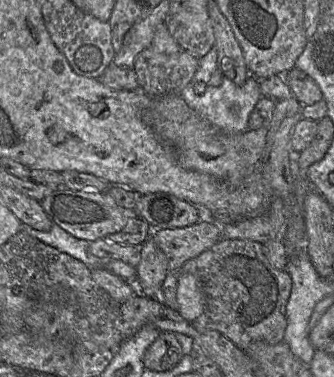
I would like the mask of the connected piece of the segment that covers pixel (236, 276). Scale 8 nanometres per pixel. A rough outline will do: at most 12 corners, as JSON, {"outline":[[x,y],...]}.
{"outline":[[222,238],[184,263],[194,327],[243,351],[283,341],[292,280],[262,243]]}

